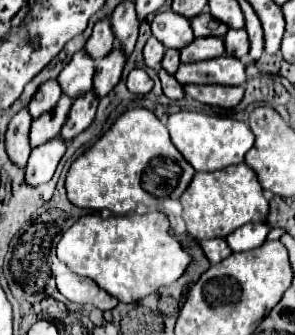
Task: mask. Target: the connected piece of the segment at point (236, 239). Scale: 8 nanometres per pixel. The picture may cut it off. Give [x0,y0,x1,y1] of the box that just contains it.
[227,223,271,251]

